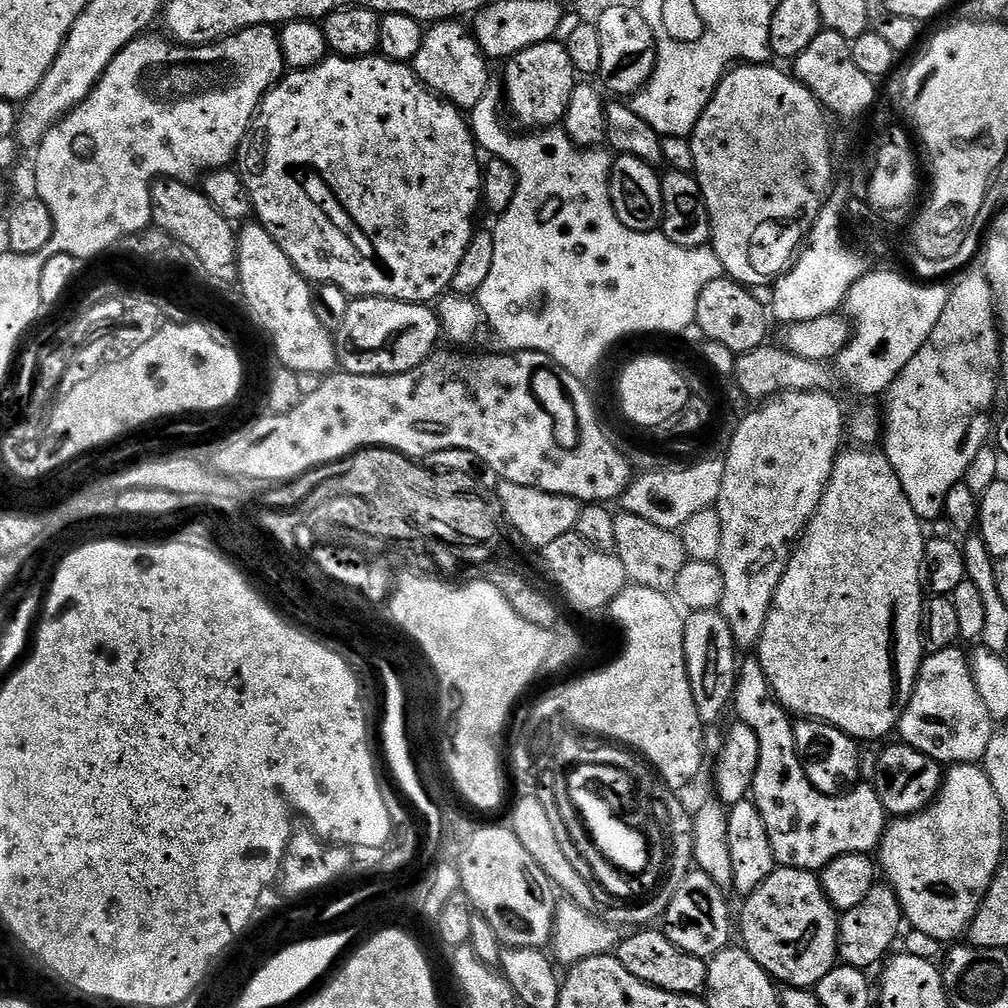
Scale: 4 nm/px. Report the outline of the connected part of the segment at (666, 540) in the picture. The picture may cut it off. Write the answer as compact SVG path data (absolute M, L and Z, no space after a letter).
M621 511L616 516L614 542L615 555L620 557L622 566L626 566L629 581L650 590L667 593L675 589L678 574L682 574L682 566L689 561L679 531L654 526L654 522L646 522L646 518L638 518L629 512Z

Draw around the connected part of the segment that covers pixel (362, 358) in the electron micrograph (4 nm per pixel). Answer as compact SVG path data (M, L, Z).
M365 296L363 298L356 298L351 301L346 310L346 316L342 320L339 331L334 336L336 342L336 359L339 367L345 372L349 372L352 375L398 375L400 372L412 372L419 364L423 364L433 352L437 351L439 340L442 340L442 329L440 324L440 318L437 313L433 311L429 305L426 304L407 304L401 300L387 300L381 296Z

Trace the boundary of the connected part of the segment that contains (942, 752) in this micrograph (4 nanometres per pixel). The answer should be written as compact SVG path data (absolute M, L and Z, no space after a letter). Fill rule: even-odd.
M953 646L925 655L924 663L920 665L920 675L916 677L916 689L912 691L912 697L904 707L904 713L900 715L899 739L922 754L934 758L942 766L976 764L983 761L993 731L992 715L990 710L986 710L986 702L982 702L982 694L974 686L972 666L966 652L963 652L960 646Z

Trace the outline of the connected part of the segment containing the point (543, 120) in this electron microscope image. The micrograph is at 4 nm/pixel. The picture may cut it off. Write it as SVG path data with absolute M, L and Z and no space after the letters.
M555 39L530 46L511 57L504 68L502 92L506 97L506 108L516 115L524 130L547 130L559 125L570 106L570 94L578 83L578 73L570 54L563 43Z

